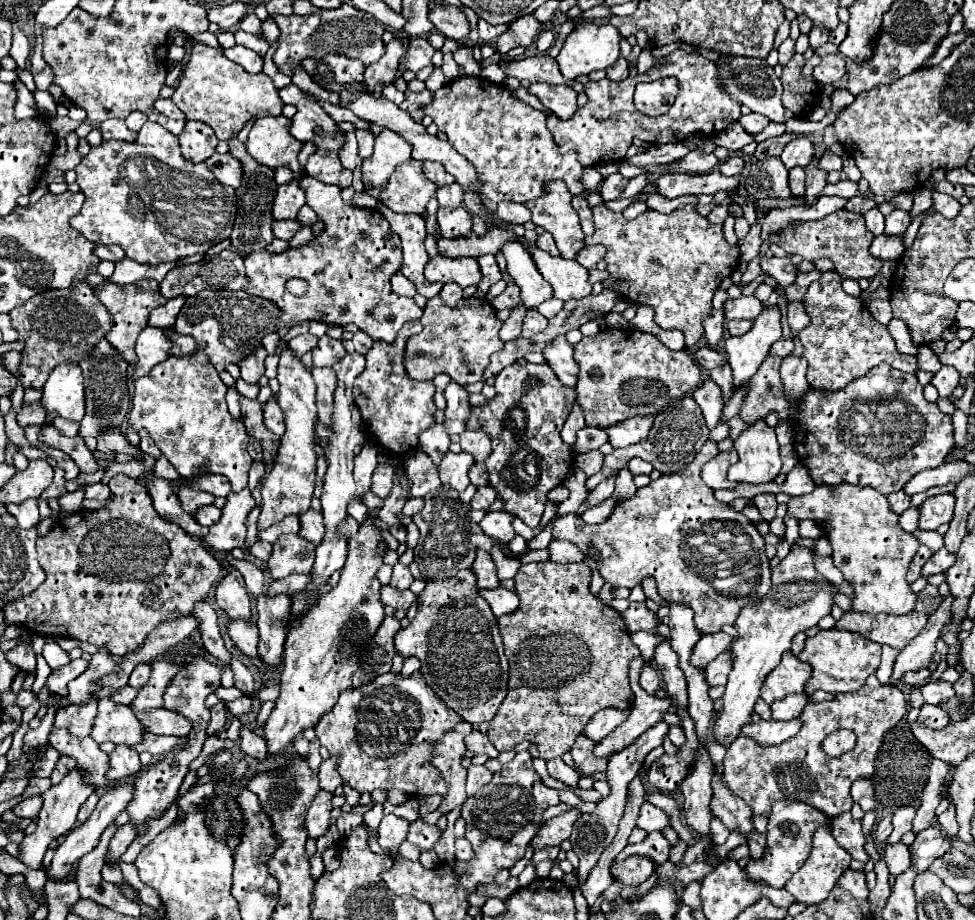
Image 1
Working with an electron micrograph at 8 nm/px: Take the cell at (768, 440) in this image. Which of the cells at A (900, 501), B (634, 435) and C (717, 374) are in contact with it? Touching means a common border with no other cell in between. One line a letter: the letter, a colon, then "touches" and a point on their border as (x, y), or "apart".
A: apart
B: apart
C: apart

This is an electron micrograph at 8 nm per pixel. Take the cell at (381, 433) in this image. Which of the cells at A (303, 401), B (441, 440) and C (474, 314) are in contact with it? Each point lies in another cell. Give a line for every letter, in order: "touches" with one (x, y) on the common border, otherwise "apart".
A: apart
B: touches (422, 431)
C: touches (403, 356)

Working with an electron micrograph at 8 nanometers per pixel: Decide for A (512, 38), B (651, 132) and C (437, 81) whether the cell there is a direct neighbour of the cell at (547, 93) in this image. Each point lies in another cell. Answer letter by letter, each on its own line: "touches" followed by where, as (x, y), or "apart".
A: apart
B: touches (566, 119)
C: apart

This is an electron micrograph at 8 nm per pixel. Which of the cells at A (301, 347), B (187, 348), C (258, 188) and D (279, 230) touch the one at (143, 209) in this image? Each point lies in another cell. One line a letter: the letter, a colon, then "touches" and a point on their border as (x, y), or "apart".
A: apart
B: apart
C: touches (236, 212)
D: apart

